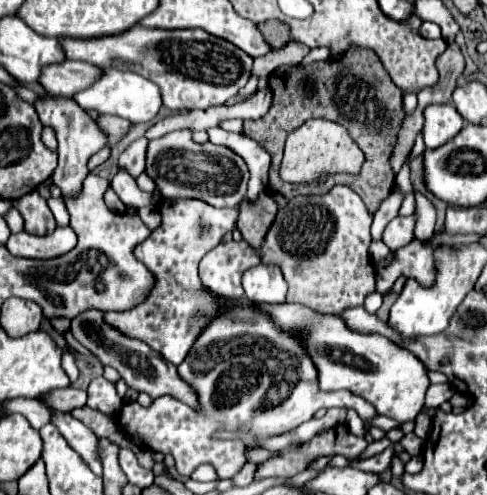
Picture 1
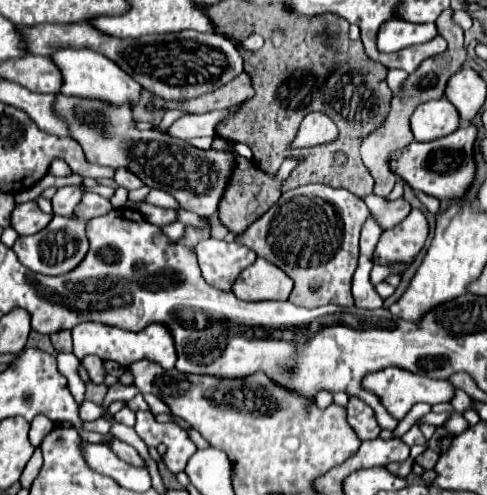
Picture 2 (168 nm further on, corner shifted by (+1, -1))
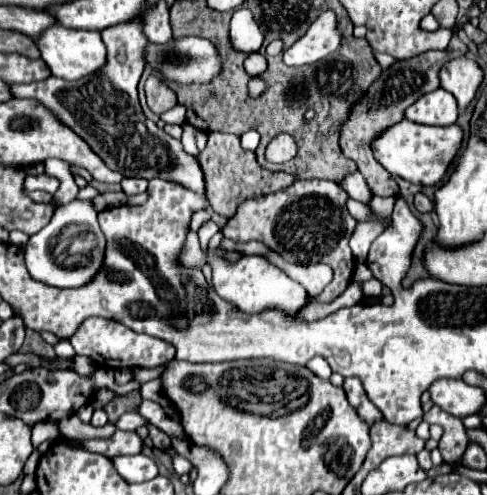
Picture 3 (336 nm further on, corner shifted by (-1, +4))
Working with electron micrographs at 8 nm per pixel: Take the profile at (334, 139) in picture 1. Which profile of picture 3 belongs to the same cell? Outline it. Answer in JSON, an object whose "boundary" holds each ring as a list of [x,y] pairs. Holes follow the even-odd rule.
{"boundary":[[[225,132],[209,134],[205,150],[199,152],[199,164],[203,166],[203,172],[207,178],[207,200],[209,200],[211,208],[217,214],[223,214],[225,218],[231,218],[243,200],[259,198],[259,196],[283,190],[293,184],[291,174],[269,172],[269,170],[261,168],[255,160],[255,154],[243,150],[239,146],[239,138],[233,134],[225,134]]]}

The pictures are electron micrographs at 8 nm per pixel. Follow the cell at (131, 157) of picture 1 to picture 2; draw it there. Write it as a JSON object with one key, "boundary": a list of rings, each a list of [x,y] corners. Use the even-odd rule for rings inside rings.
{"boundary":[[[117,169],[117,171],[115,171],[115,181],[117,181],[119,187],[125,187],[125,189],[129,189],[129,191],[143,187],[143,181],[141,181],[139,177],[135,177],[133,173],[125,171],[125,169]]]}

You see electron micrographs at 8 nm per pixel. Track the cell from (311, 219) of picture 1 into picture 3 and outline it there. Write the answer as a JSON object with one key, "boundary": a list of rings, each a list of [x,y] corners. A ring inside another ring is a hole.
{"boundary":[[[295,180],[285,190],[239,204],[237,214],[223,228],[225,238],[241,244],[249,240],[261,240],[271,250],[279,252],[287,262],[293,258],[301,264],[325,262],[333,268],[333,282],[319,294],[309,296],[307,304],[333,302],[349,284],[355,270],[355,258],[349,248],[349,238],[357,226],[357,220],[347,210],[347,192],[329,180]]]}

